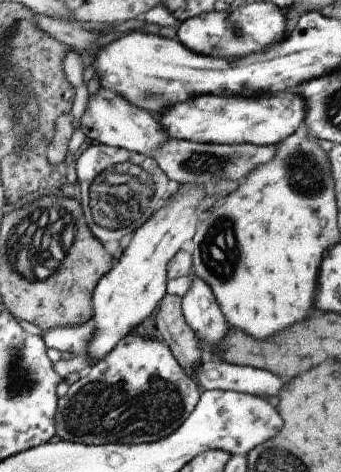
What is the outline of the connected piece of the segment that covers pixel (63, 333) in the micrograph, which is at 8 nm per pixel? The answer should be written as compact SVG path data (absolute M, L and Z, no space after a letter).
M89 320L81 325L59 326L48 330L26 327L35 330L43 338L47 348L55 348L60 352L71 351L78 356L87 352L92 342L95 324L93 320Z

